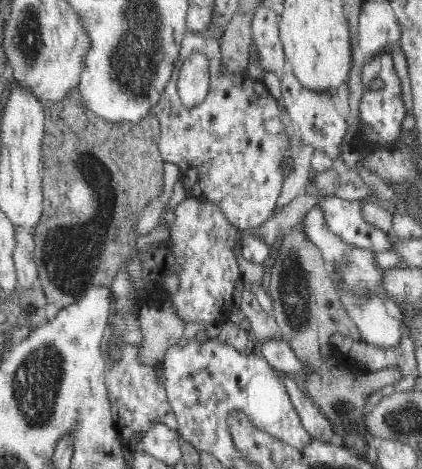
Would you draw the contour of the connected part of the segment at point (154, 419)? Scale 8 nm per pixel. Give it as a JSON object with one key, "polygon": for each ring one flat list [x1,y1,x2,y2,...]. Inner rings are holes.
{"polygon":[[125,344,120,351,120,359,106,361,108,367,105,379,108,401,120,442,123,445,133,443,133,438,137,438,140,431,146,432,154,423,163,423,169,428,177,430,176,414,169,404,163,383,158,382,158,378,156,378,156,371,153,367,143,365,137,359,139,351,136,346]]}

